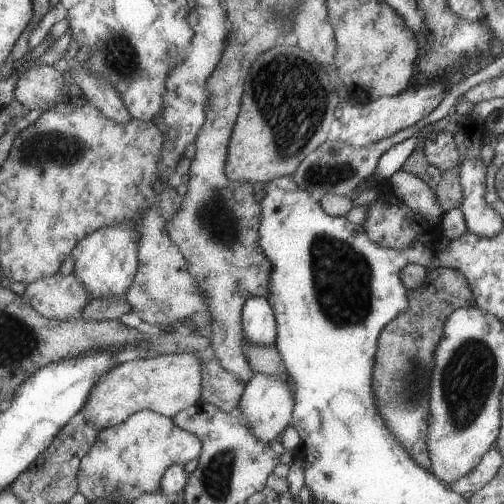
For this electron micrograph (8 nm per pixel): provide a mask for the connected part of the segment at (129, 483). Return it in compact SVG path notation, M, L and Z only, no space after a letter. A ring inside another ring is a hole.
M143 409L127 417L121 424L100 431L94 447L80 462L78 487L89 503L113 494L123 495L128 501L136 499L143 493L159 492L162 494L161 478L165 470L175 463L184 465L187 461L197 458L201 448L202 441L194 434L181 430L174 424L173 419L149 409Z

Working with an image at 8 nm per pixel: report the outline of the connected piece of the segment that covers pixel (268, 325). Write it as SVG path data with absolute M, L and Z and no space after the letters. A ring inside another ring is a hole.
M254 296L242 306L243 342L267 346L276 340L276 322L266 298Z

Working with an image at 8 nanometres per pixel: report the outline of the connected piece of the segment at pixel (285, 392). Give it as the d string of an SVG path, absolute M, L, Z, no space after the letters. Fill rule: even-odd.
M263 373L253 374L244 386L241 400L238 402L240 414L249 432L261 442L269 444L275 438L279 438L281 431L290 424L294 406L293 388L286 382L286 379L278 379Z

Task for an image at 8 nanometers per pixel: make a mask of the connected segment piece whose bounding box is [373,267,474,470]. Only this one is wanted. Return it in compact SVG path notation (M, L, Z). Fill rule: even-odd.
M437 267L427 270L424 284L411 289L408 306L379 333L379 354L376 354L374 389L379 403L379 414L397 441L406 447L410 457L420 467L429 470L430 457L426 451L426 434L429 432L430 376L434 369L433 349L442 335L442 326L453 310L471 307L473 291L466 277L458 270Z

